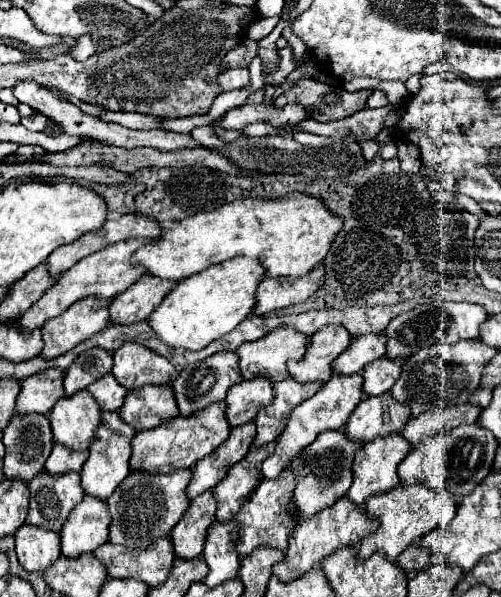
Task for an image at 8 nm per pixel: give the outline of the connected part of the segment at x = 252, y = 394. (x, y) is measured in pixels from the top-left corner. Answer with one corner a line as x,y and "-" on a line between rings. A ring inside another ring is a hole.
256,376
254,380
242,380
234,384
226,394
226,418
230,426
242,426
252,422
264,406
274,400
272,382
264,376

